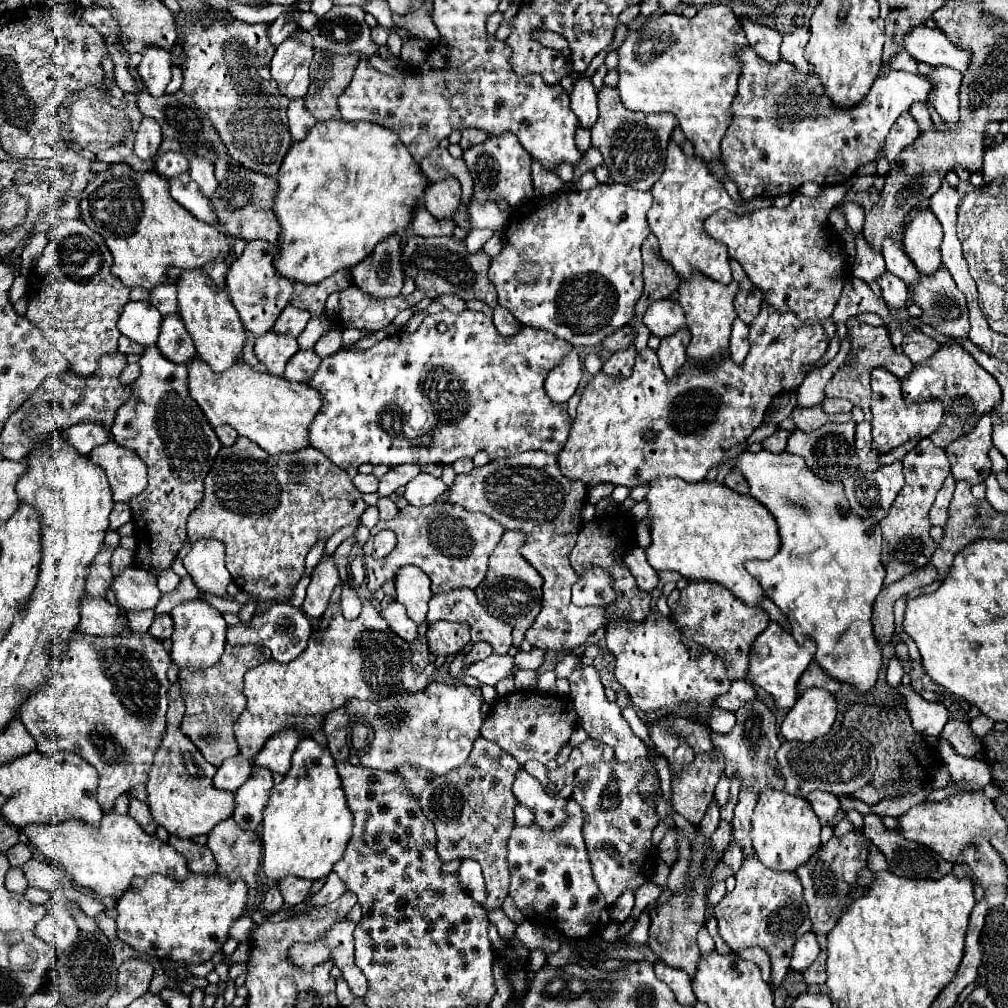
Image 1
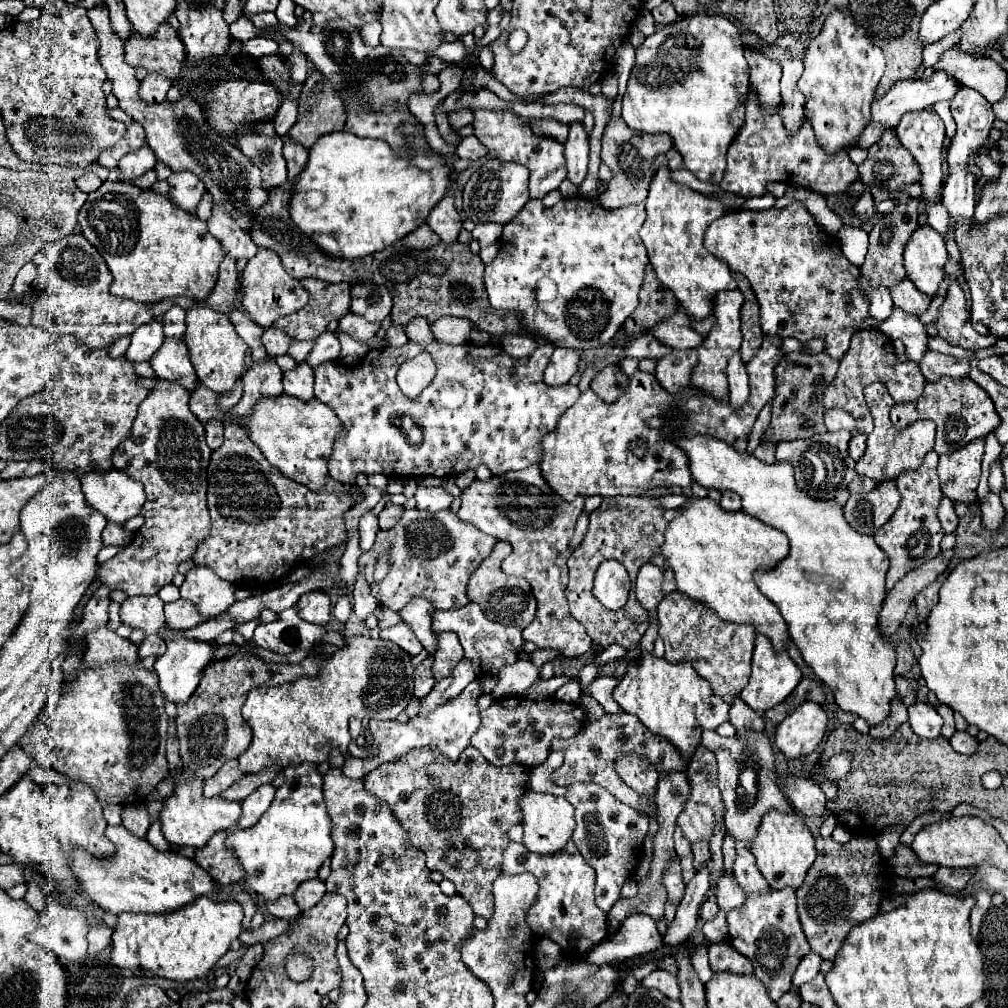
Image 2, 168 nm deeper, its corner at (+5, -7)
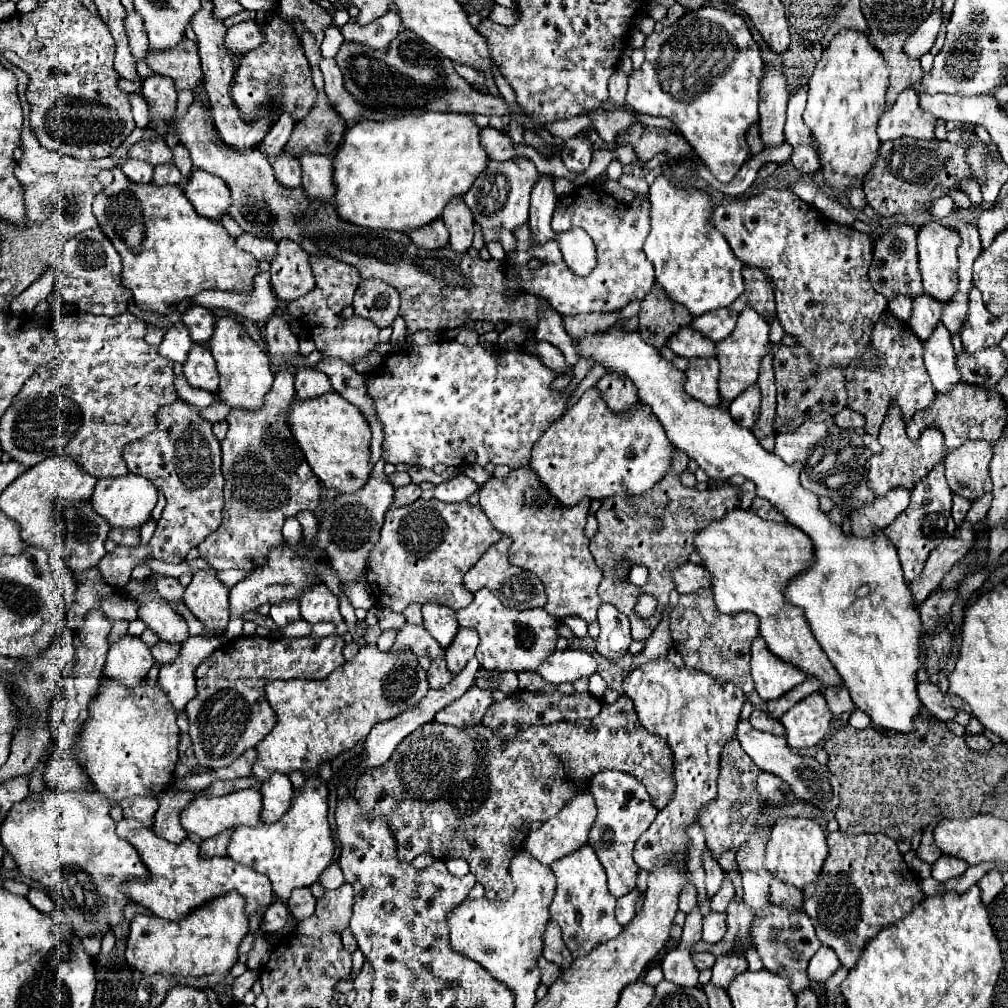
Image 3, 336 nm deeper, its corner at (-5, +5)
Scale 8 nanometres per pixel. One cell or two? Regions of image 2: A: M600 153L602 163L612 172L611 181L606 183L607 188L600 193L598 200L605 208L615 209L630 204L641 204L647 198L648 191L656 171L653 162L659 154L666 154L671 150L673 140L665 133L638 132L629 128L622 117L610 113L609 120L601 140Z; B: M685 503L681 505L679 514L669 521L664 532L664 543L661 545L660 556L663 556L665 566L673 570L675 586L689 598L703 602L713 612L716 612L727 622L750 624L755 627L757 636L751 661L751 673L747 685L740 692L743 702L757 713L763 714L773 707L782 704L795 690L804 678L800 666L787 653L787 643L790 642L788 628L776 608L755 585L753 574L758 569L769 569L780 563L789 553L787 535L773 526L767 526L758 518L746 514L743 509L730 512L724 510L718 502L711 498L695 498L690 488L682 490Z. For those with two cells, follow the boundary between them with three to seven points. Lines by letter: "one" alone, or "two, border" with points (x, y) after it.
A: one
B: two, border (758, 633), (764, 634), (776, 649), (785, 650)

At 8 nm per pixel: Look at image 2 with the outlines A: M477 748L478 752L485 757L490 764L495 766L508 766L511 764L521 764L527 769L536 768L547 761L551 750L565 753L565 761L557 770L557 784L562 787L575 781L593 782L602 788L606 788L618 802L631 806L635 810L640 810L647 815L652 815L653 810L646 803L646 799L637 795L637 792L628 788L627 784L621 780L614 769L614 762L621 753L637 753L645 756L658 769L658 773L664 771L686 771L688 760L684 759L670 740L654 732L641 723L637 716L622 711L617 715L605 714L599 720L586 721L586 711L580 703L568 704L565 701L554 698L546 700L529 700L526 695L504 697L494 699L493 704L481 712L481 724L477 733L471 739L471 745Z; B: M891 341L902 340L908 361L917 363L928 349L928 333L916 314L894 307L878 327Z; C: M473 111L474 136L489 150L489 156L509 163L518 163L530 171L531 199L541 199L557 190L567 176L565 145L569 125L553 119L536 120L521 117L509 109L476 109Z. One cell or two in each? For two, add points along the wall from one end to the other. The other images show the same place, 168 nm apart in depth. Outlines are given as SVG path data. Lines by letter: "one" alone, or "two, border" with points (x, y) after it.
A: two, border (586, 721), (580, 730), (571, 737), (556, 738), (551, 743), (552, 749)
B: one
C: two, border (530, 119), (529, 121), (534, 131), (543, 135), (550, 135), (563, 143)

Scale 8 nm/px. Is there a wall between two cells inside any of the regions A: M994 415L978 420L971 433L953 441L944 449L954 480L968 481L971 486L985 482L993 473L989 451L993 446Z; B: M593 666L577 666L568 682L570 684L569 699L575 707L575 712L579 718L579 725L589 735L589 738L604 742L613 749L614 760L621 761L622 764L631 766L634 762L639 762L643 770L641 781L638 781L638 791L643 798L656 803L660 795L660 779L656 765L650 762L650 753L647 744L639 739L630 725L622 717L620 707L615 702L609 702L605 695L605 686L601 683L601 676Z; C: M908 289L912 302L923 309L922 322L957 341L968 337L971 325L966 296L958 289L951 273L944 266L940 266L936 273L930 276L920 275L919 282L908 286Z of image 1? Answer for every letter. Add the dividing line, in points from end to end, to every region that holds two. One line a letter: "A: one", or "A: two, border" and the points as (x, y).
A: one
B: one
C: one

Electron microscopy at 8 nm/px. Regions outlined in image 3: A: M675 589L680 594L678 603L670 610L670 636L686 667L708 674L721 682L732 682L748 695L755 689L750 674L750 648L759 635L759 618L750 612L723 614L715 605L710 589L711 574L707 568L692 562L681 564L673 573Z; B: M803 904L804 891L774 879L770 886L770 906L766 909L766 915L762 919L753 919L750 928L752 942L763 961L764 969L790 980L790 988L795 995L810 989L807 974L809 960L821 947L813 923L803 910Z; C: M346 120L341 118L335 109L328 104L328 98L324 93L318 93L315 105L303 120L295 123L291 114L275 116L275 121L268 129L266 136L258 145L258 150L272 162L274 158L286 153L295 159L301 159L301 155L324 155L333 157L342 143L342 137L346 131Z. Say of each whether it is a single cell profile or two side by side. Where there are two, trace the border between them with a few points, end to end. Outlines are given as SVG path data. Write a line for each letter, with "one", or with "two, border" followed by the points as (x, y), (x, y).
A: two, border (709, 588), (701, 587), (689, 593), (680, 594)
B: two, border (770, 905), (779, 905), (787, 910), (802, 910)
C: two, border (296, 123), (292, 127), (290, 136), (286, 141), (283, 149), (284, 152)

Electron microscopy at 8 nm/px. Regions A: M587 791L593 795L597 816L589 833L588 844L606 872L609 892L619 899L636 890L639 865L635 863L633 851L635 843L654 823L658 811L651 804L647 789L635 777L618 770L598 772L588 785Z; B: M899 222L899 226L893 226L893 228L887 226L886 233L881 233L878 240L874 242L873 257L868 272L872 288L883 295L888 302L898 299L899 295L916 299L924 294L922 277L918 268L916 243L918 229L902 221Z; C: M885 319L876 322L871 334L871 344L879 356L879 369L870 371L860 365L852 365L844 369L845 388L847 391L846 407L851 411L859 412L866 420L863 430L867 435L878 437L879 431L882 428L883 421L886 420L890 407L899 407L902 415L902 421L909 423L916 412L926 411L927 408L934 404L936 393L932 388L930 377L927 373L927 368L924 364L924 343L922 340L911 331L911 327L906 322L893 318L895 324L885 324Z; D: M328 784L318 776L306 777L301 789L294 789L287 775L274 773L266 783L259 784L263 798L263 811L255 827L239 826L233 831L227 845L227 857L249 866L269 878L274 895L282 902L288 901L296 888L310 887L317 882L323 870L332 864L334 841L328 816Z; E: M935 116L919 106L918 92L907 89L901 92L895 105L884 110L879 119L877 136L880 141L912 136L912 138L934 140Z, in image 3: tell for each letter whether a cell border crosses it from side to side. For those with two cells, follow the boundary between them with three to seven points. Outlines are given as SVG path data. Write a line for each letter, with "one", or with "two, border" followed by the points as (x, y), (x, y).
A: one
B: one
C: one
D: two, border (296, 789), (293, 800), (290, 803), (290, 808), (279, 820), (273, 823), (260, 821)
E: one

